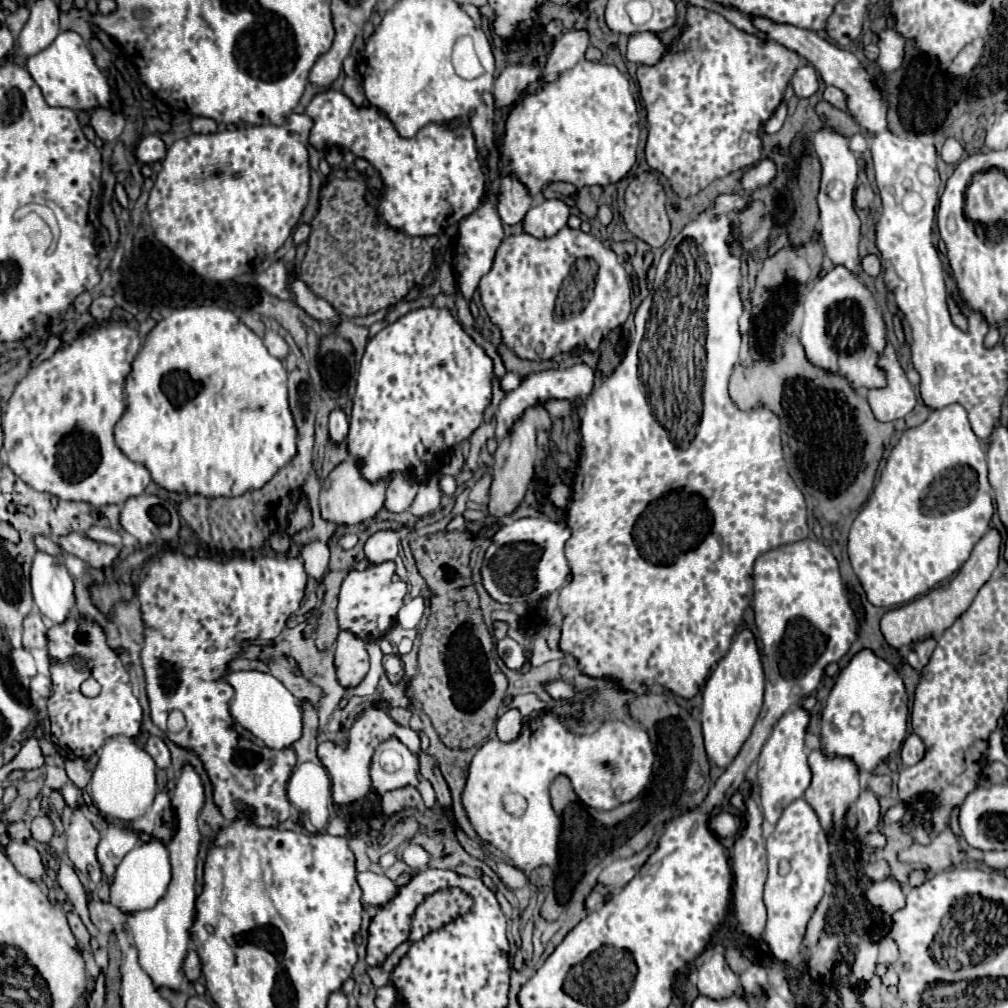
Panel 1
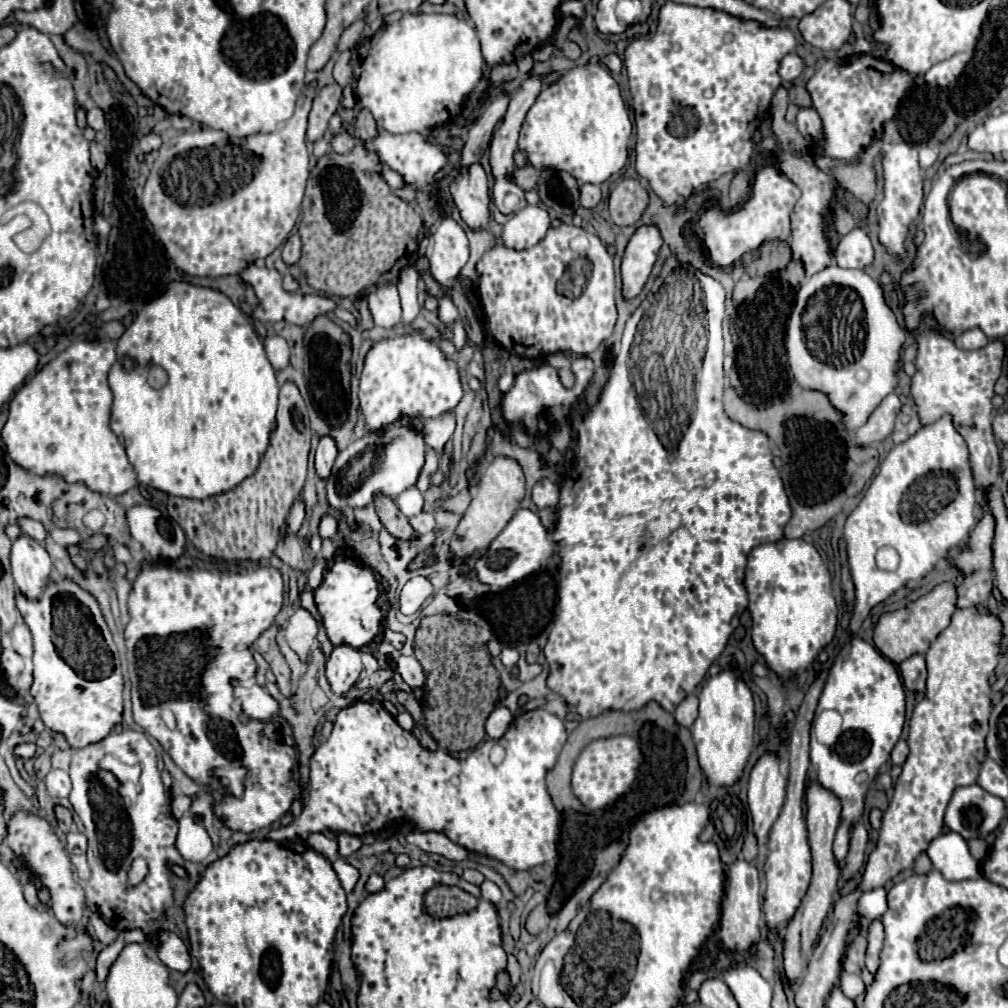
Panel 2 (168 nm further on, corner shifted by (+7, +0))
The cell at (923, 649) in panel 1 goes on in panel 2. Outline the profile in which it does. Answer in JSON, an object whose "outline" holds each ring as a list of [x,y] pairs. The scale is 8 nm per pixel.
{"outline":[[[914,654],[900,662],[900,676],[904,680],[904,686],[912,692],[924,692],[926,686],[926,662],[922,654]]]}

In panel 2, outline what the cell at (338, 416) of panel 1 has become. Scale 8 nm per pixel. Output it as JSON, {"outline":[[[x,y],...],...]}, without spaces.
{"outline":[[[322,436],[320,444],[316,448],[316,472],[320,478],[326,478],[330,474],[330,468],[334,464],[336,454],[338,454],[338,448],[334,444],[334,438]]]}

